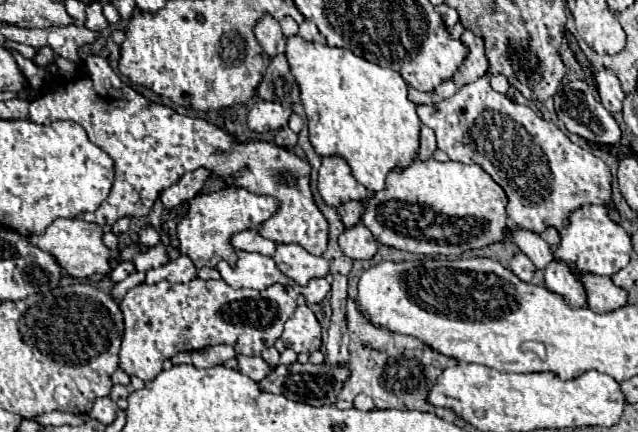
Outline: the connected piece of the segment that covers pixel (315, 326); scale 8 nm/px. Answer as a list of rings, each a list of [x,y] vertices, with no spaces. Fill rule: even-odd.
[[[306,304],[298,306],[294,316],[284,324],[282,342],[288,348],[292,348],[296,354],[300,354],[300,352],[312,354],[314,350],[318,350],[322,346],[320,324],[318,324],[314,312]]]

